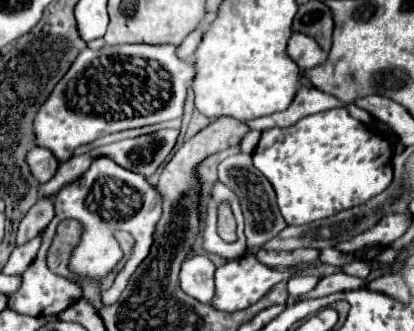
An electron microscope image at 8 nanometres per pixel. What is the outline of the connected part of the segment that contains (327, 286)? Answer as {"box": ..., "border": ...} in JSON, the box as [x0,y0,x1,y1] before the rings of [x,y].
{"box":[303,273,365,299],"border":[[[333,273],[329,277],[321,279],[321,287],[317,287],[313,293],[303,295],[303,299],[315,299],[315,297],[325,297],[337,291],[351,291],[351,289],[363,289],[365,287],[365,279],[359,277],[351,277],[345,273]]]}

